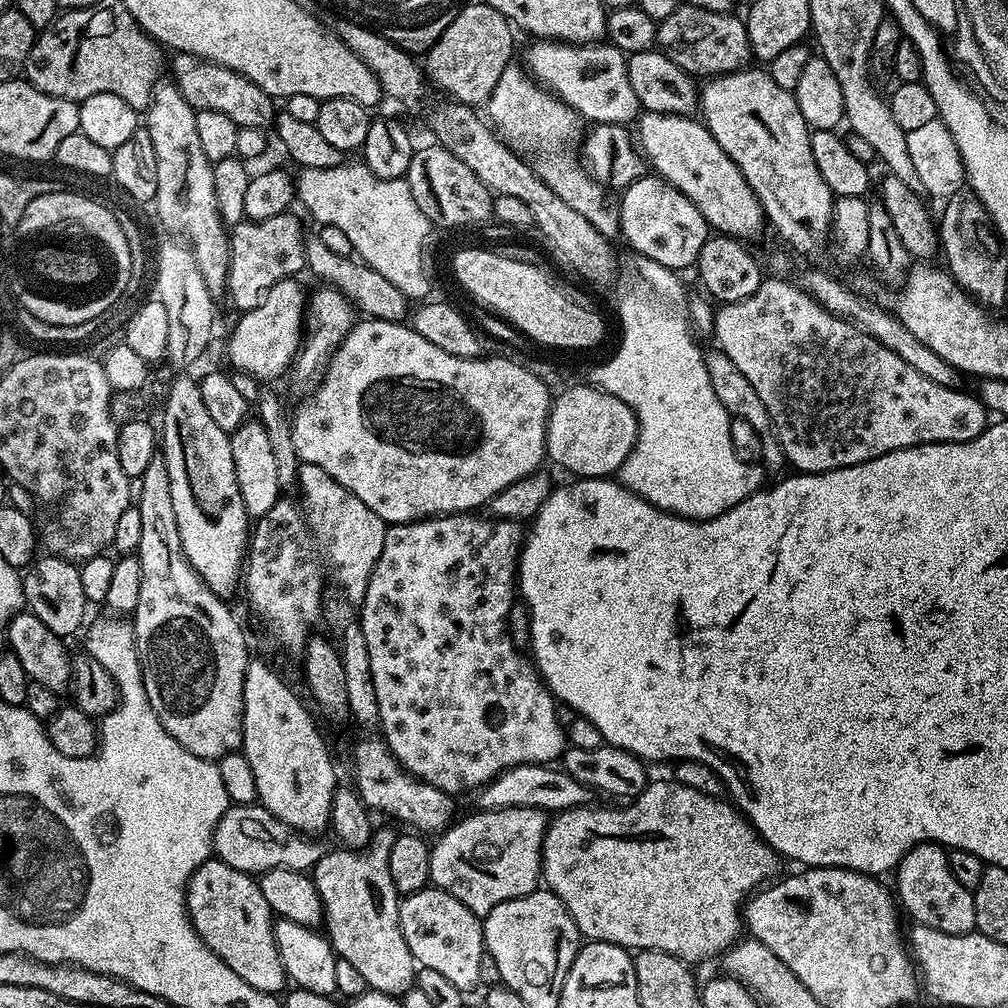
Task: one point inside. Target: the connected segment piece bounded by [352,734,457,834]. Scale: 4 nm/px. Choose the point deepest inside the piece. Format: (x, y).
(381, 783)

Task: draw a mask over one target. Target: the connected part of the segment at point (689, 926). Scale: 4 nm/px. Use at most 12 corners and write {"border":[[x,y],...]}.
{"border":[[668,778],[555,813],[547,891],[581,937],[696,966],[777,852]]}

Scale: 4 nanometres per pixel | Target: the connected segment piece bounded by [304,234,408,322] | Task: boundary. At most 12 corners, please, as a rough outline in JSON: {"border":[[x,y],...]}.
{"border":[[304,242],[307,271],[375,320],[401,321],[407,299],[367,264]]}

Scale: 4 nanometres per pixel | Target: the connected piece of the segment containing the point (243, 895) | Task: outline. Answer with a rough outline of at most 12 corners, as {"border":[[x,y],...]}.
{"border":[[209,858],[188,879],[202,942],[250,982],[289,979],[259,883]]}

